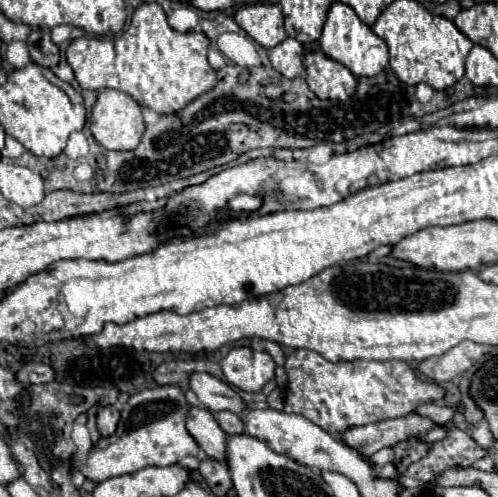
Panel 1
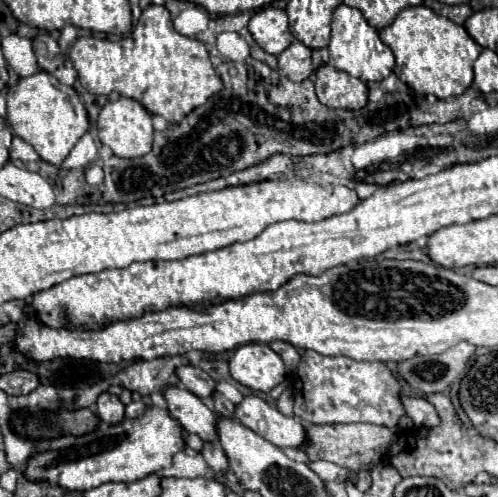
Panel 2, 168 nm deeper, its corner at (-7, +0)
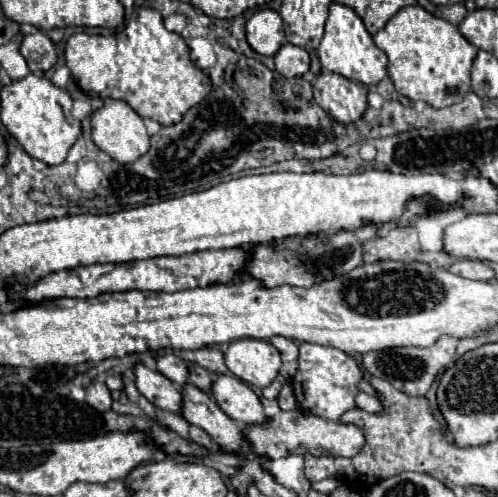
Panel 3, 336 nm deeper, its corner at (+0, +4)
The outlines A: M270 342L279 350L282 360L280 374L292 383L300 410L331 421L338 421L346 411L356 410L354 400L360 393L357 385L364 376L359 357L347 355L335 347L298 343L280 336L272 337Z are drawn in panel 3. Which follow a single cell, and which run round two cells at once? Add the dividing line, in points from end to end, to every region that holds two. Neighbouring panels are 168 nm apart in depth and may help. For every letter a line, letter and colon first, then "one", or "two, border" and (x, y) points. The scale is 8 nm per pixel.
A: two, border (299, 343), (297, 345), (297, 367), (290, 381)

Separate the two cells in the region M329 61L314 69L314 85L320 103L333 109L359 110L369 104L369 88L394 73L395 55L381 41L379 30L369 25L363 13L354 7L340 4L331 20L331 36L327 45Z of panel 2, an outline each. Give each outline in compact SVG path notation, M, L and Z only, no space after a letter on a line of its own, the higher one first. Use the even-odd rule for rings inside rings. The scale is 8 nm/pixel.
M340 4L334 10L327 50L331 65L340 71L345 71L352 77L357 77L367 85L383 81L395 70L396 58L394 52L381 41L379 30L366 22L359 9L348 7L348 5Z
M330 61L314 69L313 79L317 99L326 107L352 112L363 109L370 103L370 85L336 69Z

